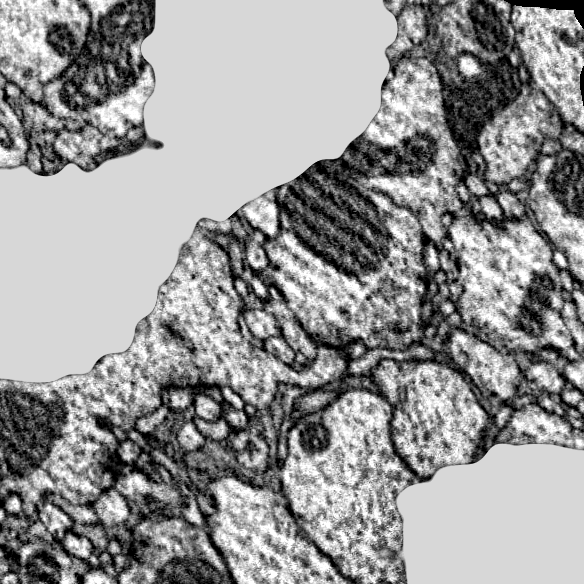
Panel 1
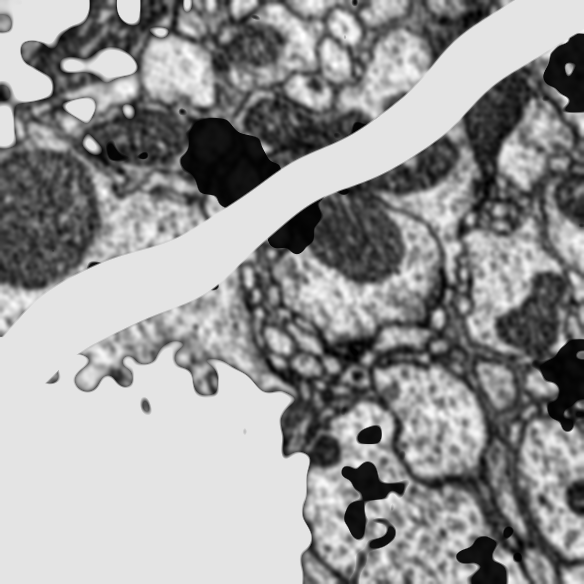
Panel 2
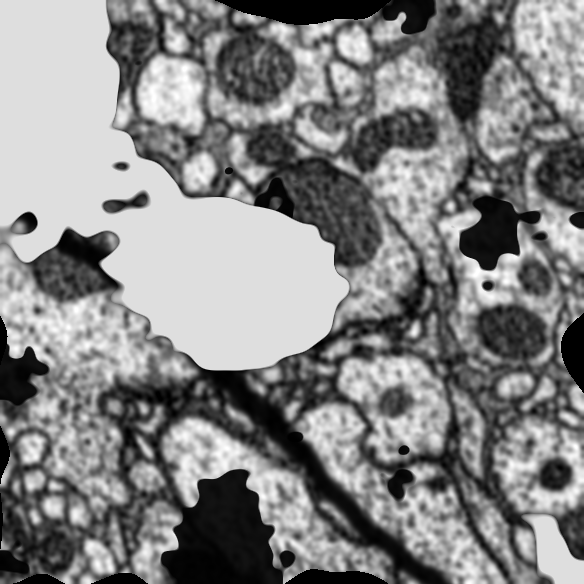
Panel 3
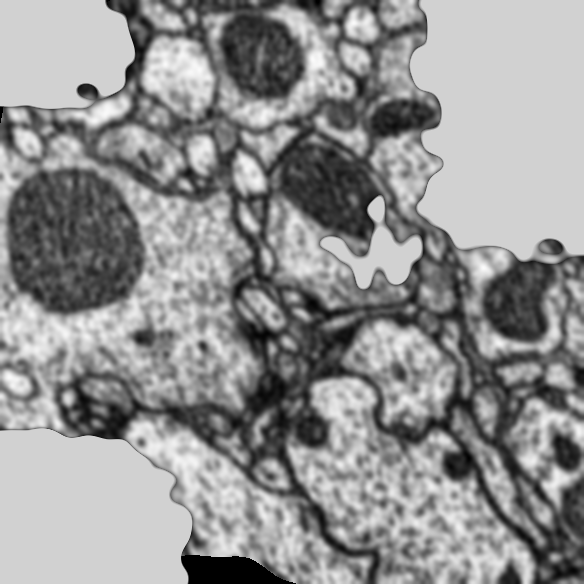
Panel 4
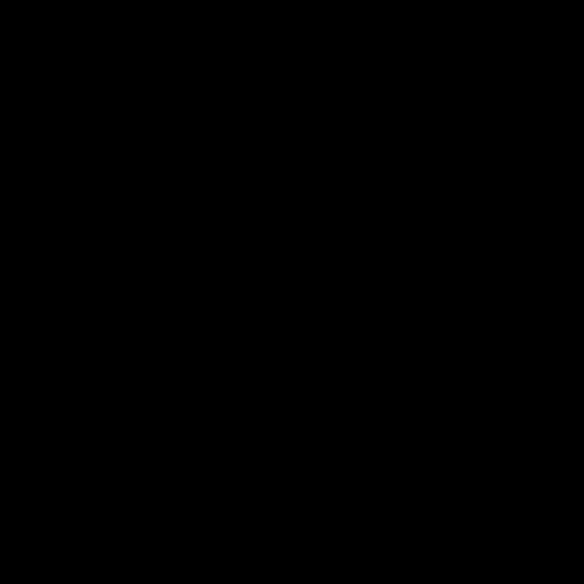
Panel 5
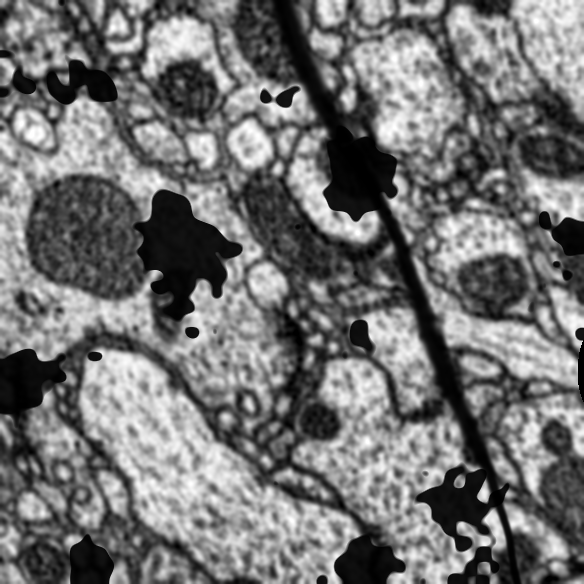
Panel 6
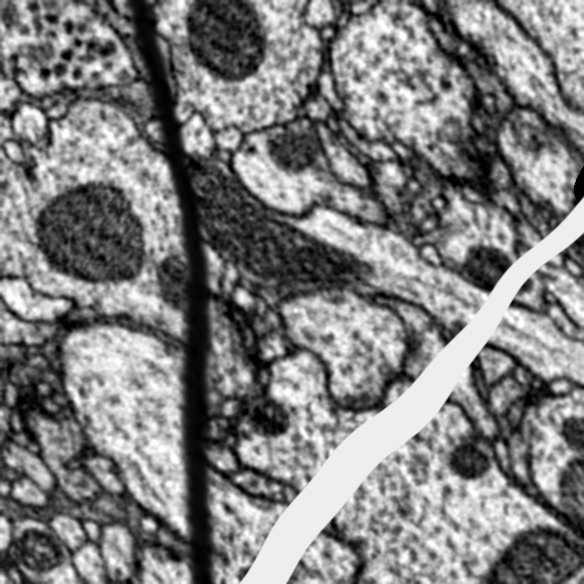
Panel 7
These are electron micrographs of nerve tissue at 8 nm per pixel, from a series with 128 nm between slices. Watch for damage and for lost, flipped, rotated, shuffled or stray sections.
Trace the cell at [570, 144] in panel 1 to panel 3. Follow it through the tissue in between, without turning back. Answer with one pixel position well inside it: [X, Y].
[557, 132]

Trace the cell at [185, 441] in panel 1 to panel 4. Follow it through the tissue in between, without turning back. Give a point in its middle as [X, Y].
[234, 444]

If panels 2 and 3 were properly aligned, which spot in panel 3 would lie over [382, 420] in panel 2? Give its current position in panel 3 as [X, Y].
[353, 424]

